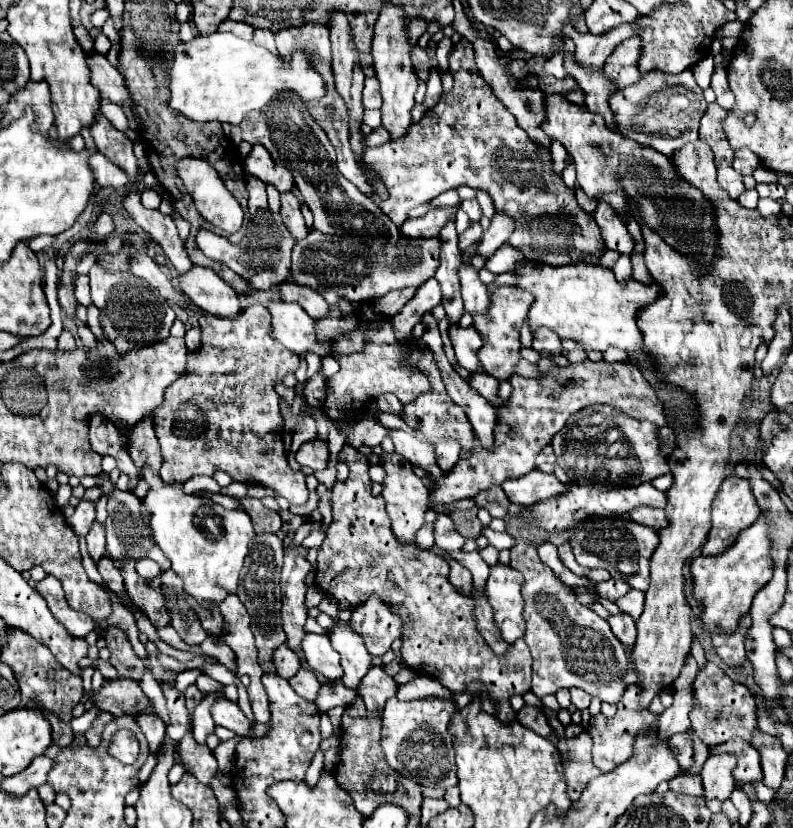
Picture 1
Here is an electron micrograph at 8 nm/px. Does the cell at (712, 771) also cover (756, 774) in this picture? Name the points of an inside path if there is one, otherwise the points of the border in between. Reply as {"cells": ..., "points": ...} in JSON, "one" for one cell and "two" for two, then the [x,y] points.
{"cells":"two","points":[[710,755],[721,755],[722,753],[731,753],[732,755],[736,755],[736,768],[733,770],[732,773],[735,784]]}

